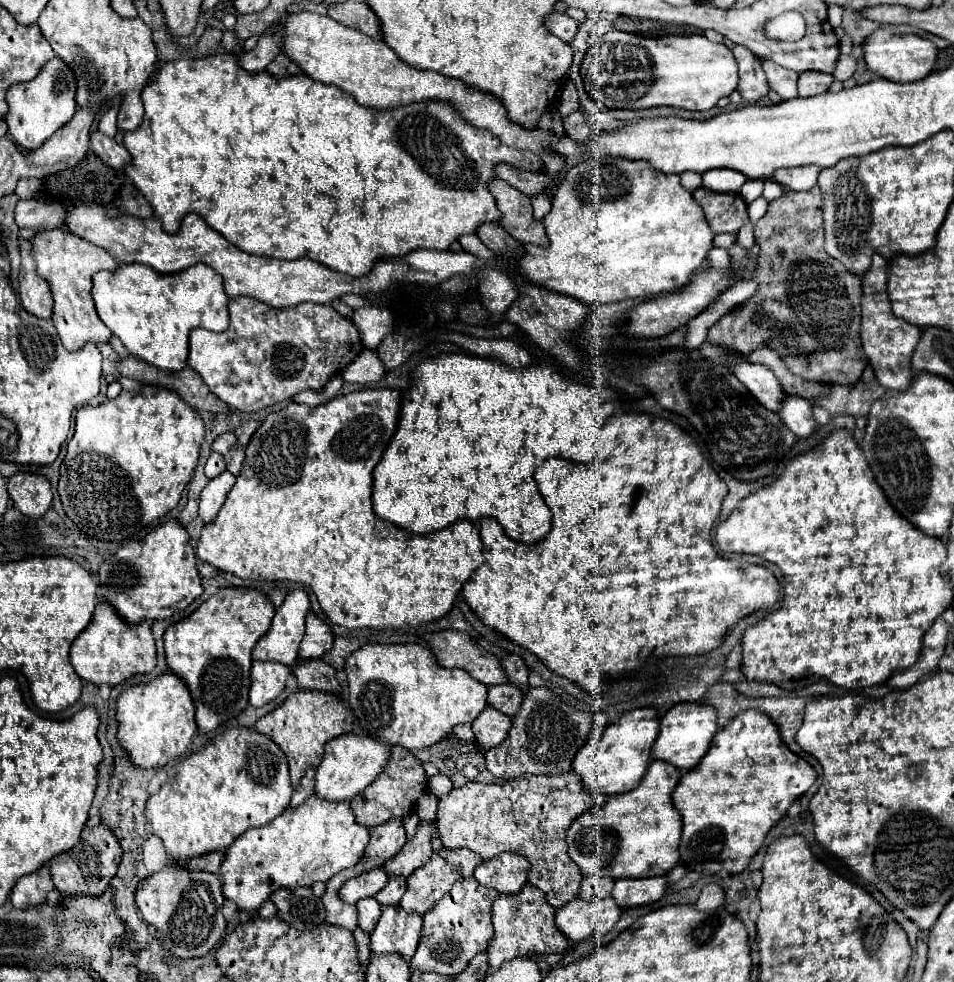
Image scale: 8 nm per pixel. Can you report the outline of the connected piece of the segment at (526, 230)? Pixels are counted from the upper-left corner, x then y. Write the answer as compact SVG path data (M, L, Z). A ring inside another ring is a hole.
M501 179L491 181L489 191L497 199L497 207L503 213L501 227L511 233L513 239L529 245L549 245L543 223L533 219L529 197L525 197L519 189L513 189L507 181Z

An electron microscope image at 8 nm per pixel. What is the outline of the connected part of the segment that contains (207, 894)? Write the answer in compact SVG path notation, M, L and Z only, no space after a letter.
M165 867L163 871L151 875L145 885L137 891L137 909L141 911L141 917L147 925L155 927L157 933L163 937L165 947L181 957L181 959L189 959L189 957L203 957L207 955L213 947L217 947L217 943L223 939L225 935L225 919L221 913L223 907L223 893L221 893L221 881L215 873L207 873L207 871L187 871L181 867Z

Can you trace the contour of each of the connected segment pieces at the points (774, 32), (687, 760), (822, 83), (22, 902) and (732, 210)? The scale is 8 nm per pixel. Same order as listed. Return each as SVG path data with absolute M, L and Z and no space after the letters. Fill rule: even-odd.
M779 15L765 25L767 37L779 41L799 41L805 35L805 19L801 15Z
M679 703L661 717L661 731L653 745L653 759L667 761L677 769L681 769L681 773L689 771L703 759L715 733L717 733L717 711L711 705Z
M801 73L799 75L799 97L813 97L829 91L833 83L833 75L827 73Z
M41 867L39 871L25 875L17 881L13 893L11 893L11 903L17 909L31 909L47 903L47 893L53 891L53 881L49 877L49 867Z
M695 189L695 201L705 209L705 217L711 225L711 231L739 231L747 221L747 205L737 193L715 193L709 189Z

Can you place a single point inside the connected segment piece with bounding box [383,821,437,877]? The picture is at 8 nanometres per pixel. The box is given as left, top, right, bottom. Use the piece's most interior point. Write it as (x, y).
(415, 853)

